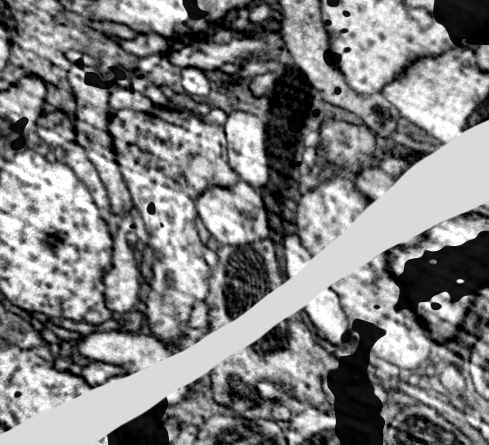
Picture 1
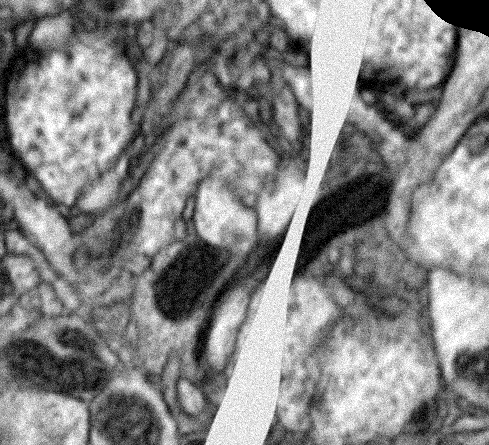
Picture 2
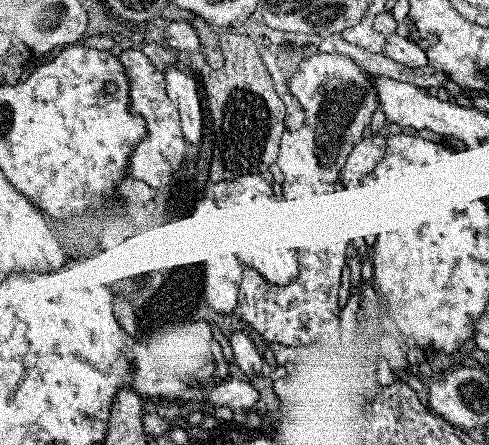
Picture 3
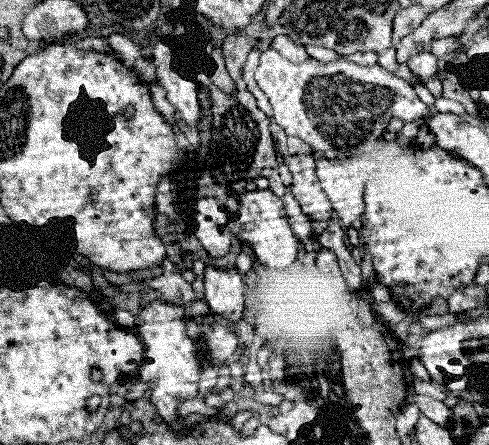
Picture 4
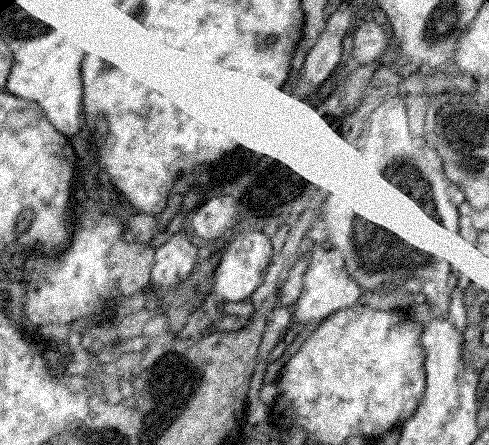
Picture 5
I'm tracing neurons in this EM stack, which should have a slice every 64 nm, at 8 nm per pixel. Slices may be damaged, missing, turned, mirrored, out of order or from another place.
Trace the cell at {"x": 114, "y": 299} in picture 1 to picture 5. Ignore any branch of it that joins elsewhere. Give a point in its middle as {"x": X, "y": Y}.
{"x": 326, "y": 289}

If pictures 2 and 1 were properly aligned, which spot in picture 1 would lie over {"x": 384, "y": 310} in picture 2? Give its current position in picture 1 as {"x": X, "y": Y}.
{"x": 381, "y": 158}

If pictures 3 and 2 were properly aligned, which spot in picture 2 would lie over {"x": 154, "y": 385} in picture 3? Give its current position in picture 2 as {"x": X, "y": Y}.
{"x": 405, "y": 148}

